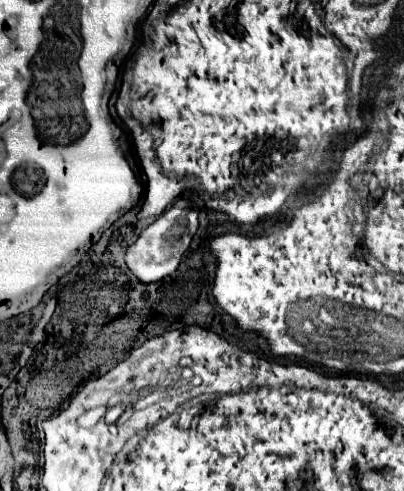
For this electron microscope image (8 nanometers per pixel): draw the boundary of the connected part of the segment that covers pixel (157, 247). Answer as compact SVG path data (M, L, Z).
M185 200L175 202L173 208L169 208L165 214L161 214L149 228L145 228L141 232L137 242L127 248L127 268L143 284L163 280L165 276L173 274L179 268L181 256L189 248L191 238L197 232L197 226L199 226L197 224L197 212L189 206L189 202L185 202Z

